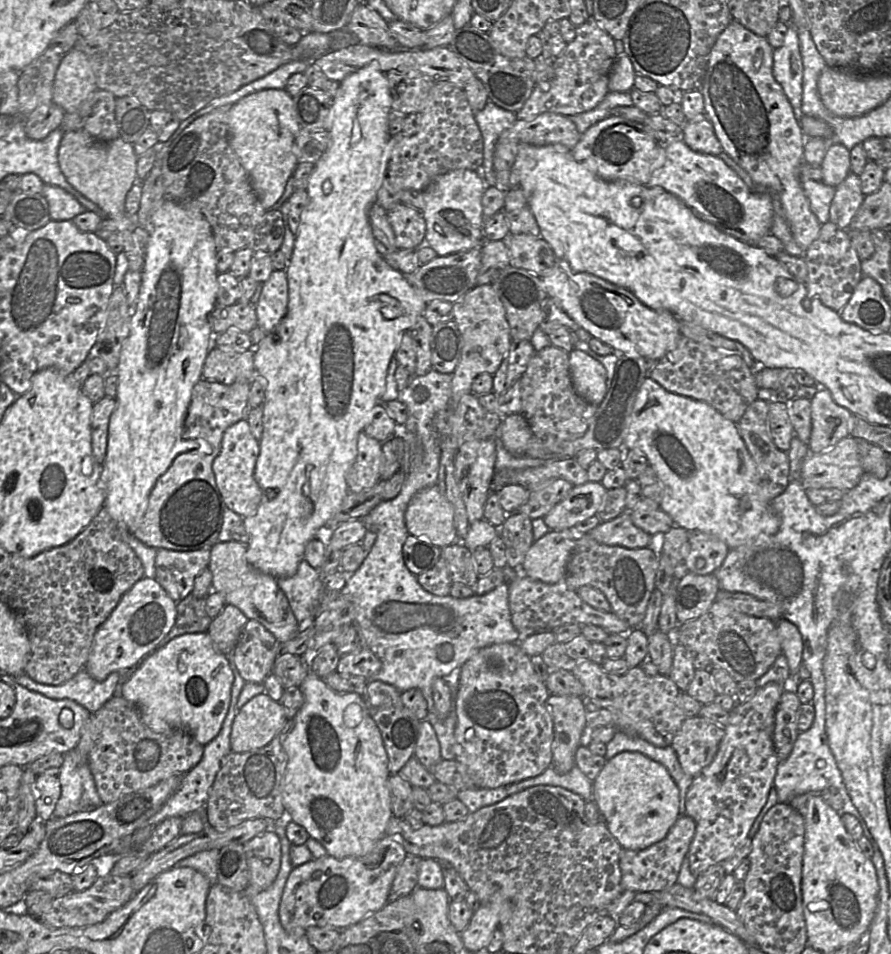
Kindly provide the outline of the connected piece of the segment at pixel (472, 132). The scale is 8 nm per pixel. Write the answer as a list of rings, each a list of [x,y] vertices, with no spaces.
[[[436,79],[420,115],[419,131],[412,136],[402,133],[392,136],[382,154],[382,184],[377,203],[386,211],[400,202],[402,190],[423,191],[442,174],[457,169],[477,170],[483,163],[483,137],[463,88]]]

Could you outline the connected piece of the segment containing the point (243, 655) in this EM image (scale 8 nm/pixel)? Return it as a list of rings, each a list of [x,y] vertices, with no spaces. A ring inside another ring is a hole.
[[[248,620],[234,650],[236,668],[245,682],[264,684],[281,646],[262,624]]]

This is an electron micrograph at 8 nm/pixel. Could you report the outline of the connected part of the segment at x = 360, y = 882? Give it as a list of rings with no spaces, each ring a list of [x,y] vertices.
[[[384,836],[365,856],[337,859],[328,855],[294,868],[280,902],[281,925],[288,933],[303,936],[310,927],[342,930],[360,922],[387,905],[393,880],[407,855],[400,842]]]

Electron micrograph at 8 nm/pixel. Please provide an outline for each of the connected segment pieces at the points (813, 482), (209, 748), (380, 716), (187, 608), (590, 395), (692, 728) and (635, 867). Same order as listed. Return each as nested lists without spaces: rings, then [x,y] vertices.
[[[848,436],[826,451],[809,452],[801,471],[804,490],[833,488],[847,492],[856,487],[865,473],[857,441]]]
[[[236,707],[229,708],[227,715],[223,721],[222,727],[215,738],[204,746],[201,760],[188,771],[181,779],[180,785],[176,792],[167,799],[159,812],[152,816],[144,825],[158,825],[165,819],[170,817],[184,817],[199,809],[205,809],[205,805],[209,798],[210,787],[213,785],[215,777],[221,767],[222,759],[231,751],[230,735],[234,719],[236,717]]]
[[[369,681],[362,696],[368,711],[377,724],[388,755],[388,767],[391,775],[397,775],[414,755],[421,721],[402,701],[402,693],[394,686],[382,681]]]
[[[192,594],[177,602],[175,624],[157,648],[183,634],[207,632],[213,619],[206,613],[205,607],[206,597],[197,598]]]
[[[584,351],[569,353],[571,378],[576,392],[587,402],[599,405],[607,393],[607,371],[603,364]]]
[[[687,718],[671,744],[683,771],[692,778],[699,775],[713,760],[724,735],[724,728],[704,718]]]
[[[687,815],[679,816],[666,838],[657,845],[645,850],[622,849],[620,870],[624,890],[639,892],[663,891],[677,883],[684,858],[688,854],[695,834],[695,823]]]

